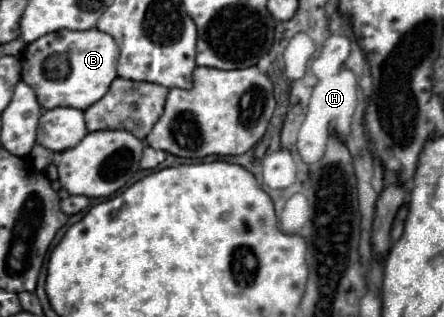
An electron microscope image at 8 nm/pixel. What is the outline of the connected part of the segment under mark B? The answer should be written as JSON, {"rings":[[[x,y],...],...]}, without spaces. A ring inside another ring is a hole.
{"rings":[[[90,29],[90,31],[54,31],[50,35],[40,37],[34,43],[28,43],[26,49],[20,55],[22,59],[22,81],[28,83],[36,97],[40,107],[54,109],[54,107],[74,107],[74,109],[88,109],[92,103],[104,97],[110,83],[118,77],[116,75],[116,63],[118,63],[118,51],[116,43],[110,35]],[[50,55],[62,55],[68,59],[70,73],[62,81],[52,81],[44,77],[44,61]]]}

